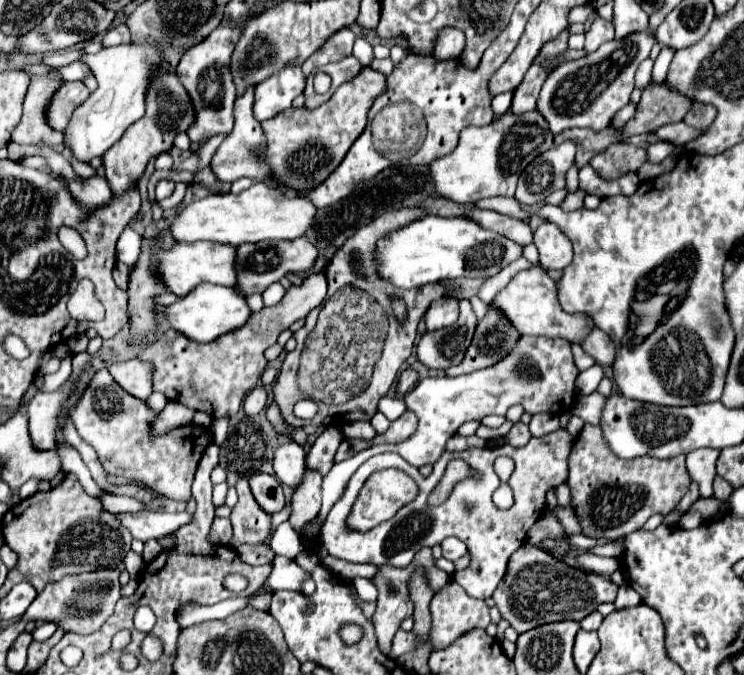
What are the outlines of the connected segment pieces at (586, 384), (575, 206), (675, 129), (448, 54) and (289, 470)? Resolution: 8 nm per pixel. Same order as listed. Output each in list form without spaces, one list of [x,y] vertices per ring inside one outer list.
[[[599,364],[591,366],[589,370],[583,370],[577,376],[577,380],[575,380],[575,392],[577,392],[577,396],[587,396],[587,394],[595,392],[597,386],[599,386],[599,382],[601,382],[601,378],[603,378],[603,368]]]
[[[579,188],[577,192],[571,192],[571,194],[565,198],[565,202],[561,204],[561,208],[563,208],[563,210],[569,210],[569,212],[579,210],[579,208],[583,208],[583,198],[585,198],[585,192],[581,192],[581,188]]]
[[[677,122],[677,124],[667,124],[667,126],[657,128],[655,136],[657,136],[657,140],[665,140],[665,142],[679,146],[679,144],[687,144],[687,142],[695,140],[697,136],[701,136],[701,132],[687,126],[685,122]]]
[[[445,28],[437,42],[435,42],[435,50],[433,50],[433,56],[435,58],[443,58],[443,60],[449,60],[449,58],[459,58],[463,48],[465,48],[465,34],[461,30],[453,30],[453,28]]]
[[[295,440],[281,444],[275,452],[275,458],[273,458],[273,470],[275,470],[275,476],[283,484],[287,484],[289,488],[297,488],[303,480],[303,474],[305,474],[303,448]]]

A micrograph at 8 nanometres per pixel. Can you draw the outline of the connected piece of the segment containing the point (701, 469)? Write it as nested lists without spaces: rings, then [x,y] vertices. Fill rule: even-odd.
[[[693,450],[691,454],[687,454],[687,468],[689,468],[691,480],[699,484],[701,496],[713,496],[717,458],[719,458],[717,450]]]

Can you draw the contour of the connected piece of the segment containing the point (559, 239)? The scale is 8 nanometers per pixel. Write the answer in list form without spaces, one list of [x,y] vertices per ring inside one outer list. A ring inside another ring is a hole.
[[[543,220],[535,230],[535,244],[539,248],[539,260],[545,270],[563,270],[573,258],[573,246],[563,236],[557,224]]]

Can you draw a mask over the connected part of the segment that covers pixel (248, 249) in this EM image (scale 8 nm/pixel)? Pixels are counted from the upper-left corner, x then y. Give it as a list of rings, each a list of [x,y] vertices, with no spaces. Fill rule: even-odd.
[[[307,238],[241,244],[237,248],[237,256],[235,256],[237,284],[233,288],[237,288],[237,292],[241,292],[241,296],[249,296],[249,294],[255,294],[255,292],[263,294],[267,286],[271,286],[273,282],[279,282],[289,272],[295,272],[295,274],[307,272],[311,268],[311,264],[315,262],[315,258],[317,258],[317,250]]]

